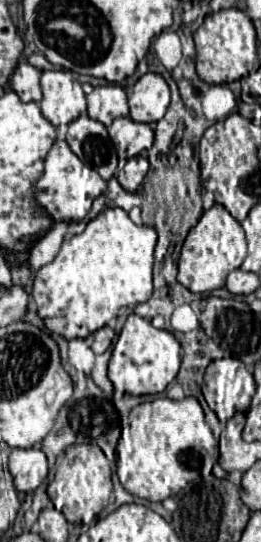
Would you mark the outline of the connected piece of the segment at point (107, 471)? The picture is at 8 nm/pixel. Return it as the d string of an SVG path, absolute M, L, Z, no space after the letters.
M77 444L69 450L69 454L63 456L63 460L57 466L55 478L47 488L49 498L53 500L53 504L61 504L61 512L65 514L65 518L71 524L83 524L87 522L85 516L95 518L107 504L109 504L109 496L113 492L113 484L111 484L111 468L109 462L101 448L97 444Z

